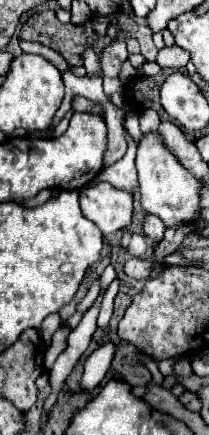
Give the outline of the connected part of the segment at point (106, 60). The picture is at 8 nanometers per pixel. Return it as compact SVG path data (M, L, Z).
M124 40L112 42L108 48L104 48L104 52L98 54L98 58L100 58L100 68L102 68L104 76L116 78L120 74L120 68L118 66L128 58L126 42Z

